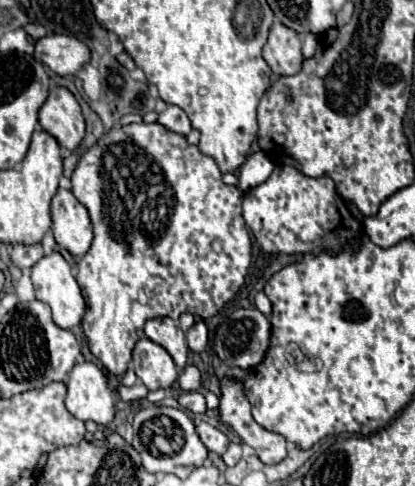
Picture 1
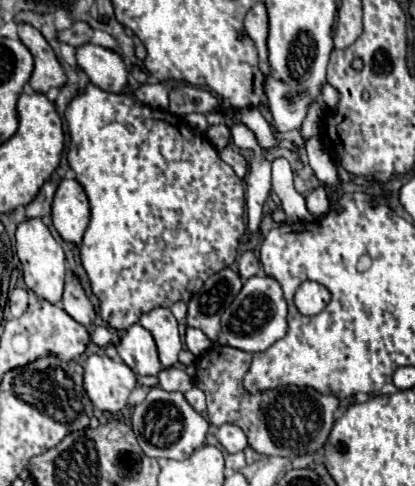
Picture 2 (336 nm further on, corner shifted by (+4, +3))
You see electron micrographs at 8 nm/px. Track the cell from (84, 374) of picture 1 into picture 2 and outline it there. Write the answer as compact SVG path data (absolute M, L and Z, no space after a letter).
M92 354L84 368L84 388L96 408L116 414L128 404L130 392L138 386L138 376L124 362Z

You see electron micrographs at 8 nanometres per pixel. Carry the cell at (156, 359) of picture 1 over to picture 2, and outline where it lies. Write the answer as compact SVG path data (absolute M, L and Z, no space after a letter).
M132 324L124 332L124 336L120 338L116 348L118 348L120 358L140 376L144 376L144 374L156 376L162 370L154 338L140 324Z

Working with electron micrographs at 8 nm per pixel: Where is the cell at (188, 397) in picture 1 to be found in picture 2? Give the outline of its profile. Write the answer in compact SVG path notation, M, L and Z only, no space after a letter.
M194 386L194 388L190 388L186 394L186 400L192 404L192 408L196 410L196 412L204 412L206 410L206 400L204 400L204 392L198 388L198 386Z

